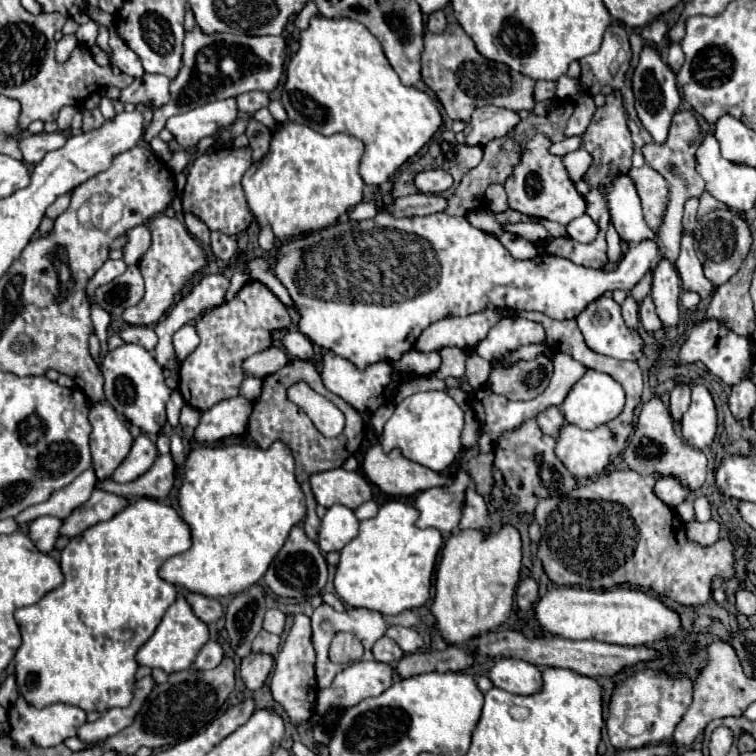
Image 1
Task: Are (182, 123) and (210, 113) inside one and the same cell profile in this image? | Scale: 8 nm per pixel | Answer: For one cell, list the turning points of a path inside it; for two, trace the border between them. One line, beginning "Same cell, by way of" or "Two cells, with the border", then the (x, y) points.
Same cell, by way of (196, 113)

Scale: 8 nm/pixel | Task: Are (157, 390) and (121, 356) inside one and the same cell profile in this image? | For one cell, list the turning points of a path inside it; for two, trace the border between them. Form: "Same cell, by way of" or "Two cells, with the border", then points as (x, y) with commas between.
Same cell, by way of (149, 388)

